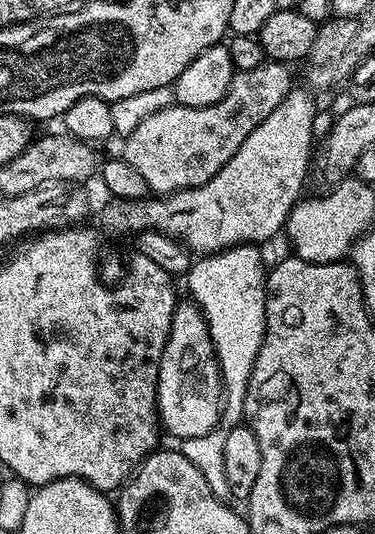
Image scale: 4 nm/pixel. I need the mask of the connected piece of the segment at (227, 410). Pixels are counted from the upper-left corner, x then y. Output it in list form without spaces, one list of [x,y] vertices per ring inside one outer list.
[[[236,244],[222,252],[202,255],[189,265],[183,280],[189,287],[192,303],[203,314],[211,334],[217,365],[221,371],[221,422],[212,432],[199,438],[180,441],[179,450],[187,462],[199,466],[199,474],[219,499],[230,499],[227,473],[223,467],[223,442],[226,430],[238,427],[245,414],[247,386],[251,370],[265,337],[265,278],[267,264],[261,261],[262,249],[256,244]]]

